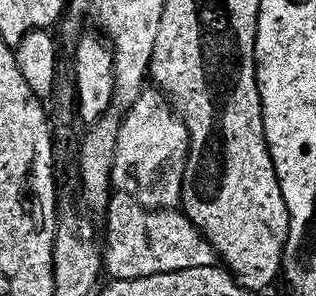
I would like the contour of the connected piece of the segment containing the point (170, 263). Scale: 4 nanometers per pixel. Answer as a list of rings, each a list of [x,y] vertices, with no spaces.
[[[116,194],[106,205],[108,212],[108,249],[102,252],[102,268],[109,272],[112,280],[137,280],[138,278],[154,278],[158,274],[174,274],[182,270],[195,268],[215,268],[218,257],[214,246],[201,234],[199,228],[193,227],[187,216],[180,210],[152,212],[144,208],[134,198]]]

